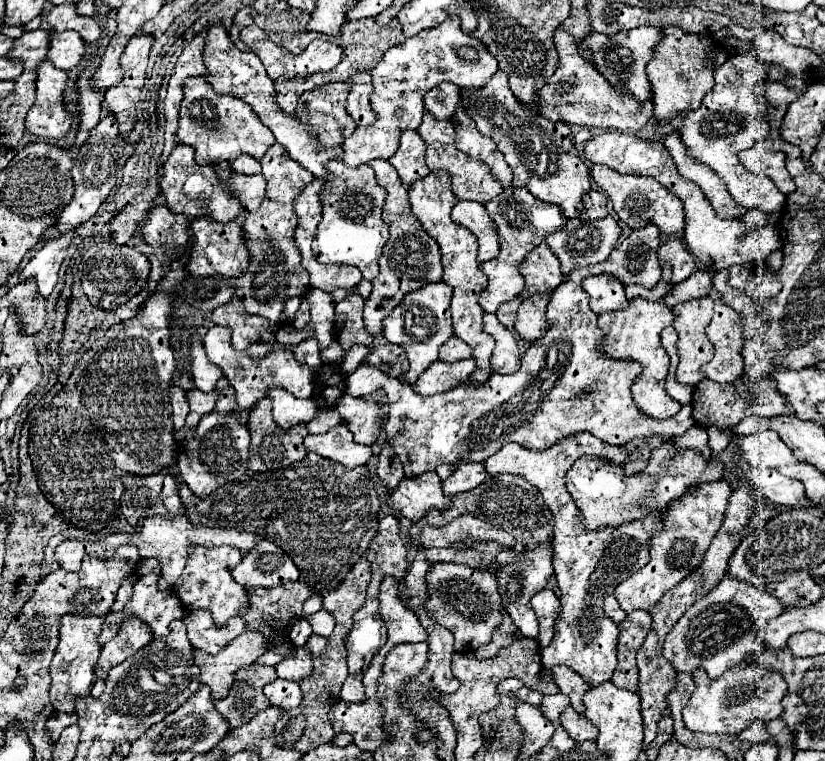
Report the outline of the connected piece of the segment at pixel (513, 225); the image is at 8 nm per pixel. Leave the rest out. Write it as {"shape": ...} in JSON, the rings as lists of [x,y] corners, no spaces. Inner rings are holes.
{"shape":[[[511,186],[509,190],[503,190],[499,196],[495,196],[493,200],[489,200],[485,204],[489,216],[495,220],[497,230],[499,230],[499,244],[501,244],[501,254],[485,264],[481,264],[481,270],[487,274],[489,284],[487,288],[481,292],[479,298],[479,306],[485,312],[497,312],[501,304],[517,298],[523,294],[525,290],[525,278],[521,276],[519,268],[525,260],[525,256],[537,248],[547,234],[553,234],[557,230],[561,230],[561,226],[565,226],[565,218],[559,210],[559,206],[547,204],[537,200],[533,194],[529,194],[529,190],[525,188],[517,188]]]}

